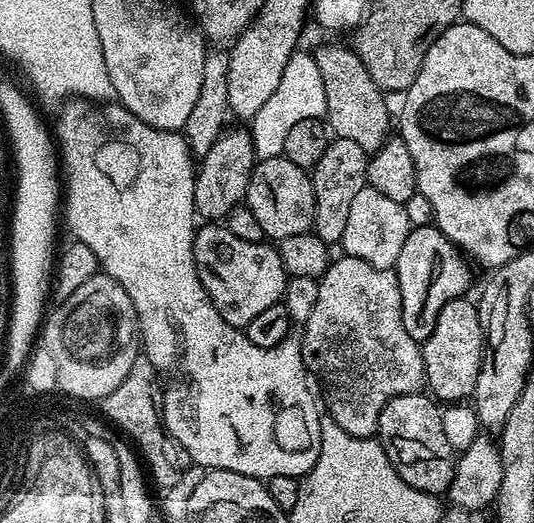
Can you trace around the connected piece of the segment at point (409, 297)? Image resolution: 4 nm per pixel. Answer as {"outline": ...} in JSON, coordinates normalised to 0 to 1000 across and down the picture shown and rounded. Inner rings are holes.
{"outline":[[[807,426],[770,436],[749,478],[742,520],[753,551],[757,633],[764,633],[775,652],[798,652],[801,641],[809,641],[809,625],[816,625],[816,610],[831,583],[875,558],[871,553],[880,545],[878,512],[882,509],[865,478],[848,468],[818,430]]]}

